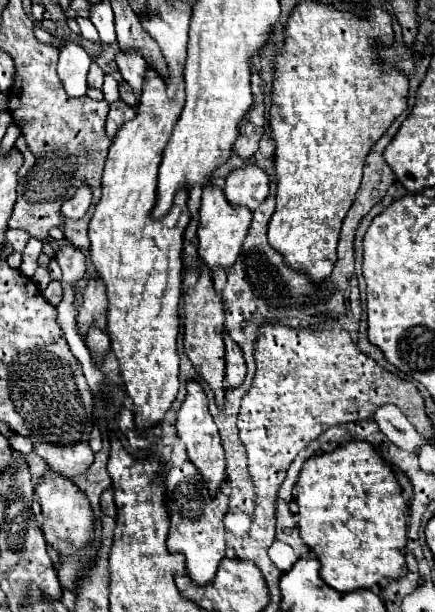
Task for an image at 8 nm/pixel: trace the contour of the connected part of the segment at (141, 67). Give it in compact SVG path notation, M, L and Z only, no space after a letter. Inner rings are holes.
M134 49L132 51L118 51L116 63L120 67L124 81L134 89L134 95L140 97L142 85L144 85L144 75L146 75L146 61L142 59L142 53L138 53Z

